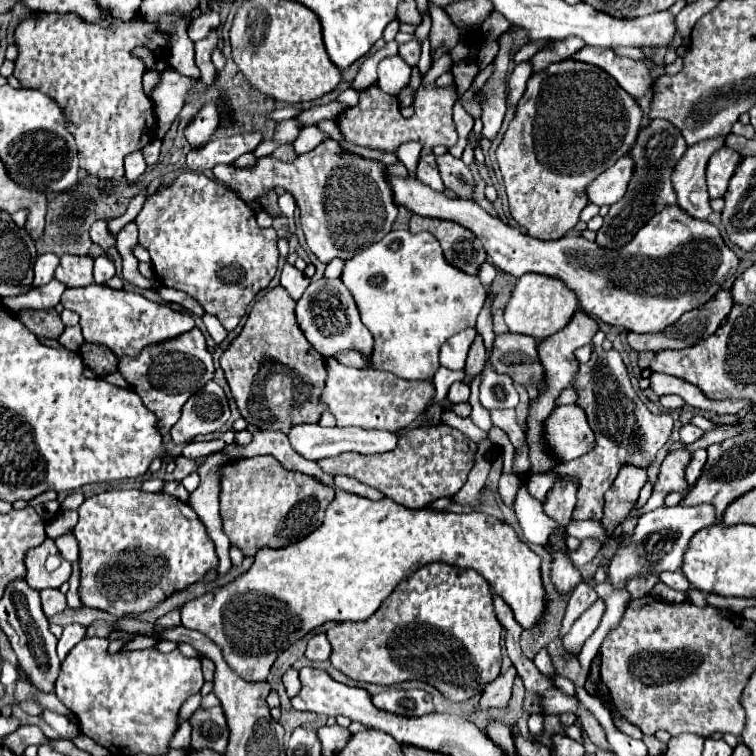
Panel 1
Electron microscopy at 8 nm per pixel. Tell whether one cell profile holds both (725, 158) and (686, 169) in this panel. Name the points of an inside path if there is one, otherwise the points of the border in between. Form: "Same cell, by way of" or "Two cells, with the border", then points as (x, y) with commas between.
Two cells, with the border (704, 164), (710, 160), (712, 153), (715, 153), (716, 151), (718, 151), (718, 149), (721, 149), (723, 146), (725, 146)

